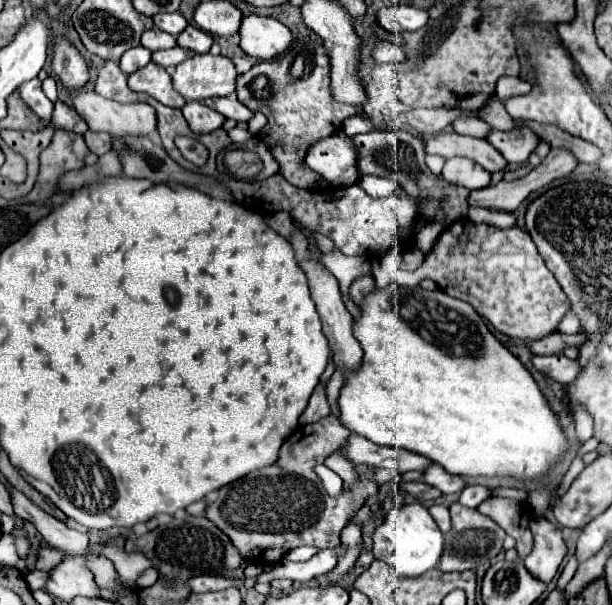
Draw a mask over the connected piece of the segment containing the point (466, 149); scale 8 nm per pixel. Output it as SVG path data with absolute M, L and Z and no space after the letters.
M441 131L429 137L423 135L423 143L425 143L427 155L439 155L445 159L447 157L467 157L483 165L489 173L504 171L508 165L503 155L485 139Z

